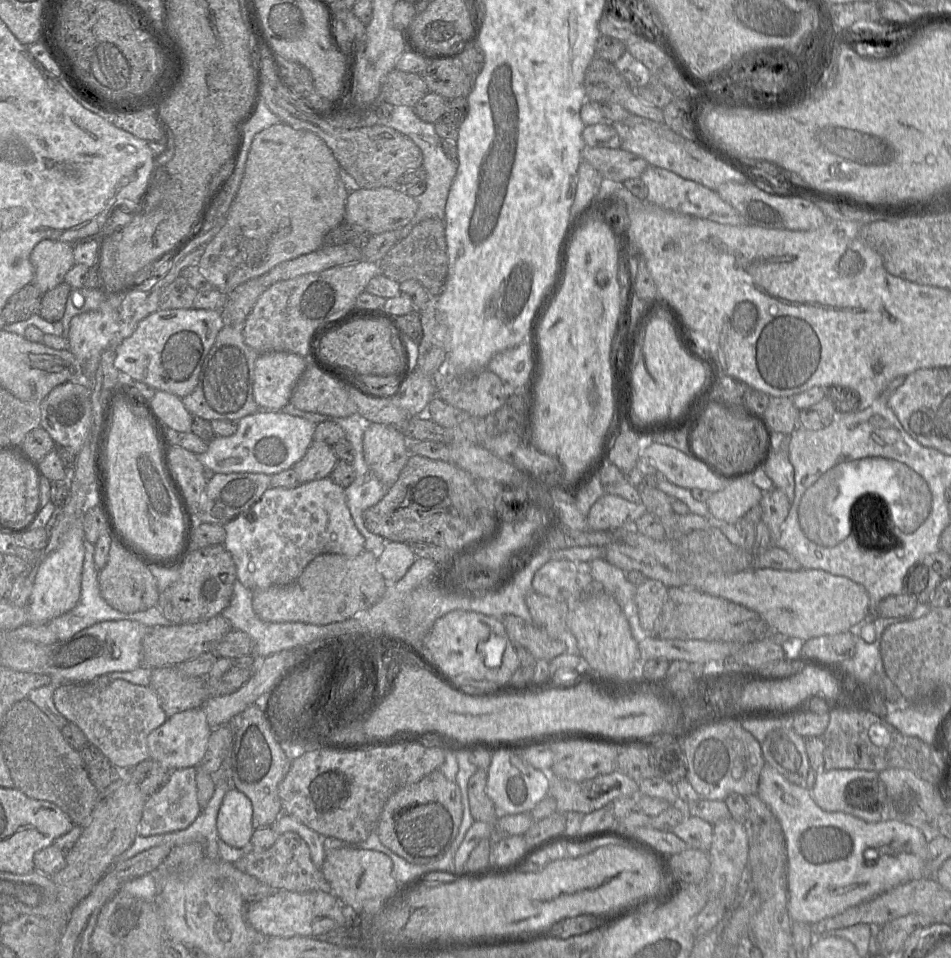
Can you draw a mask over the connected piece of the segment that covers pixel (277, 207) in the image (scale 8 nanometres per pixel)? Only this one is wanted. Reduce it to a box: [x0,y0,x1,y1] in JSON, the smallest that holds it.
[198,122,349,295]

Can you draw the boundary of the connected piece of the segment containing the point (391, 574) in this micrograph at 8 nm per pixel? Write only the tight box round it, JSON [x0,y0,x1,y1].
[377,542,416,583]

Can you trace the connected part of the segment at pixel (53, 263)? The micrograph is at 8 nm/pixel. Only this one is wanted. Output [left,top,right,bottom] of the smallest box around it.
[30,239,74,294]

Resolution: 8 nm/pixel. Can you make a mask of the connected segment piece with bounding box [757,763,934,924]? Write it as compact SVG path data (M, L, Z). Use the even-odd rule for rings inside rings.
M766 763L760 773L757 794L772 810L773 814L779 821L785 836L787 855L787 909L792 922L814 924L825 918L838 915L852 906L856 906L864 901L870 900L901 884L922 878L934 878L933 875L927 875L926 857L928 840L923 832L915 826L898 820L883 820L878 823L867 823L847 813L824 811L815 803L812 798L812 791L807 787L798 786L788 781L773 767Z

